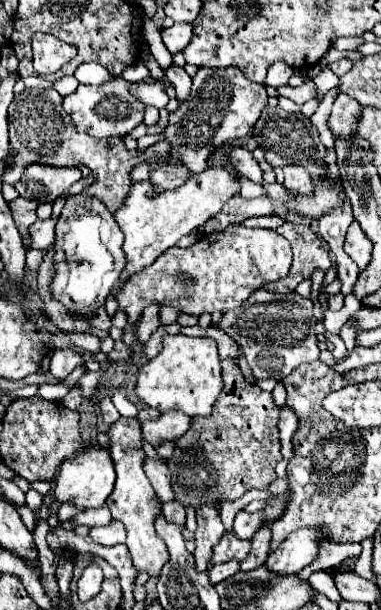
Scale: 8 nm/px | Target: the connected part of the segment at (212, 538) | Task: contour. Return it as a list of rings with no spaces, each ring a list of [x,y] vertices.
[[[209,504],[209,508],[197,508],[197,532],[195,532],[195,570],[205,572],[213,556],[213,546],[221,540],[225,528],[219,518],[219,510]]]

